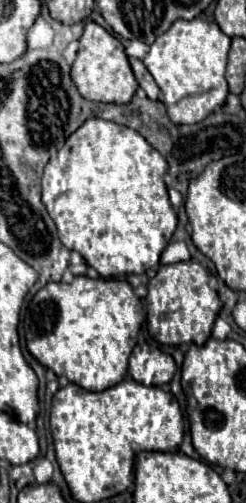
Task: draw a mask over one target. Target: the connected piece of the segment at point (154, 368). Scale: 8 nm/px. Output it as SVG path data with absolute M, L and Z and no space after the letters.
M138 344L132 350L128 374L142 382L144 386L164 386L172 380L176 372L176 364L172 356L164 354L158 346L150 344Z

